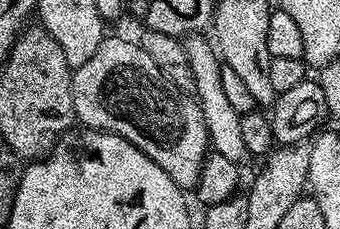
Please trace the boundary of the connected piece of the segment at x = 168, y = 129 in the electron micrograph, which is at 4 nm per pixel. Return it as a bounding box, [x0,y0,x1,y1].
[73,36,211,191]

